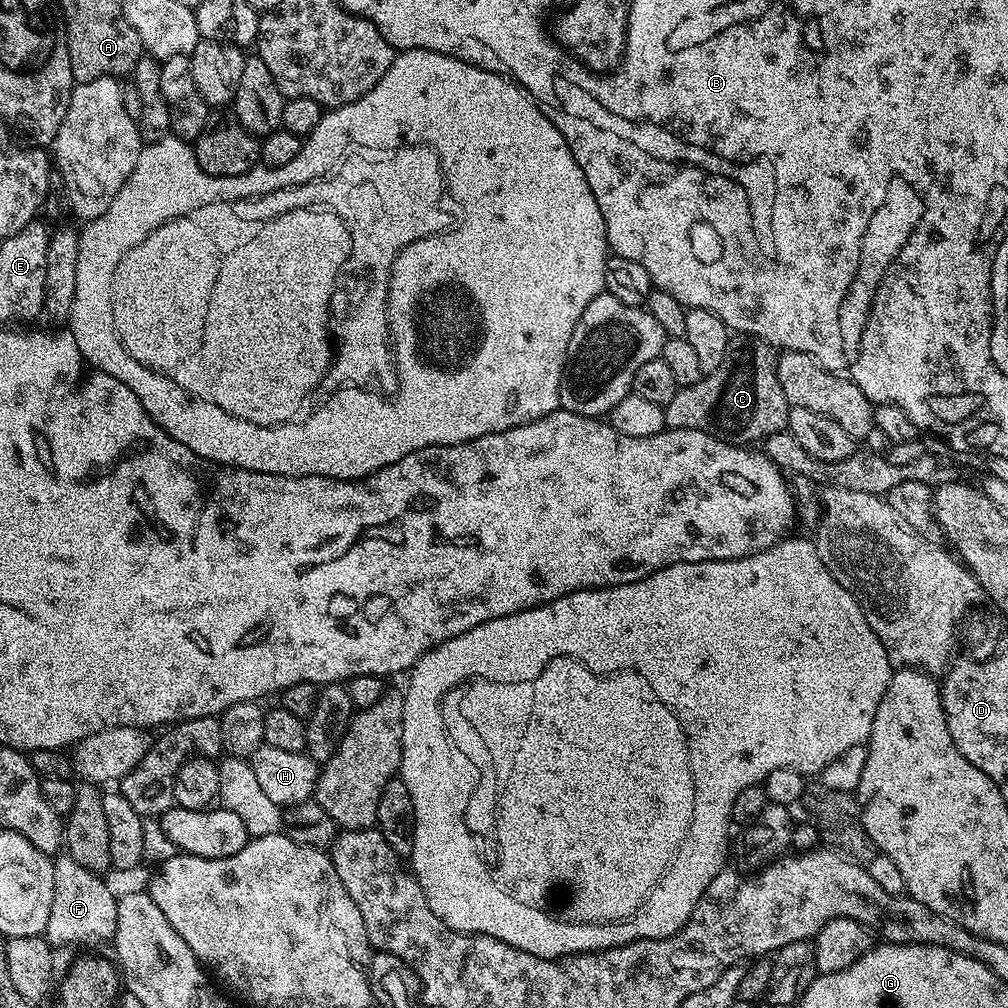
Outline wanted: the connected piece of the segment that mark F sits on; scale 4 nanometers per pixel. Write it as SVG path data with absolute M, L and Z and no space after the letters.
M60 854L54 861L54 900L49 921L43 930L48 943L66 947L111 941L118 926L117 893L112 893L111 886L102 880L101 873L92 872L71 856Z

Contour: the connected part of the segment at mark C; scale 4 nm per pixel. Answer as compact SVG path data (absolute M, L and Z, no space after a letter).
M736 334L726 346L722 363L685 388L677 387L674 398L664 405L664 423L670 428L702 430L728 444L752 446L768 436L785 431L790 407L778 382L778 352L757 336Z

